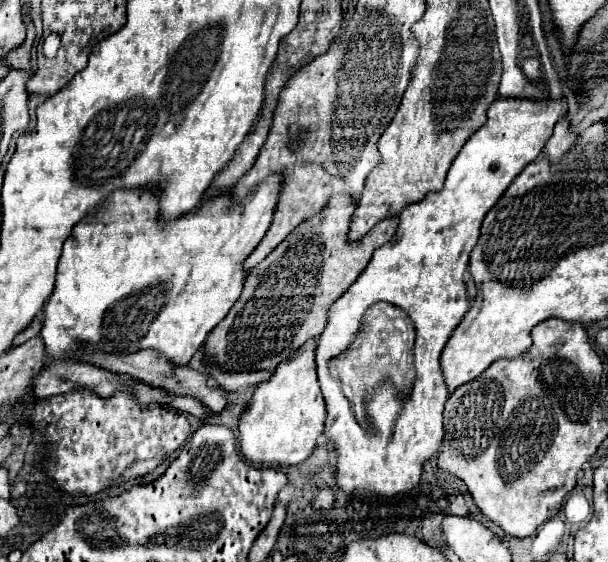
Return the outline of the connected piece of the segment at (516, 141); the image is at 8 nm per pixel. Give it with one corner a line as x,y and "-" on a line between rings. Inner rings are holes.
498,98
492,102
488,110
488,122
468,138
468,142
462,146
460,154
450,166
450,172
446,176
446,182
442,190
428,192
420,202
414,202
406,206
400,212
400,224
394,238
380,246
380,250
374,252
370,264
366,270
358,276
358,280
332,304
328,312
328,326
318,336
318,348
316,348
316,366
318,366
318,380
320,388
328,406
328,418
326,418
326,430
330,444
336,452
336,474
338,474
338,486
344,492
354,490
372,490
382,496
394,496
398,492
410,490
418,484
424,462
438,452
438,446
444,436
442,426
442,412
444,404
448,400
448,388
444,384
442,368
440,368
440,354
454,332
454,328
462,322
464,314
470,310
468,294
466,294
466,282
464,272
468,270
470,252
476,246
476,240
480,236
480,224
488,210
498,202
498,198
504,194
504,190
510,186
510,182
528,166
536,156
542,152
546,142
552,136
552,130
560,118
568,114
568,100
528,100
528,98
-
376,302
388,302
398,308
402,308
408,318
412,320
416,328
416,344
414,344
414,364
416,364
416,378
412,384
412,390
408,396
400,396
400,390
392,384
392,380
382,380
376,384
376,388
370,392
366,400
366,416
370,426
362,428
358,420
354,418
354,410
350,406
350,400
342,394
342,388
338,380
334,380
328,372
328,360
340,356
346,352
352,344
352,338
358,336
362,328
362,320
366,310

